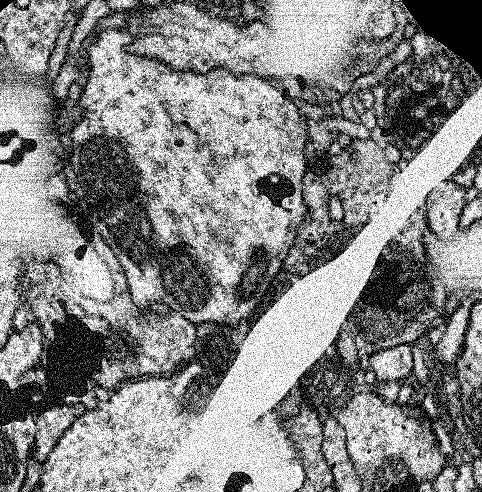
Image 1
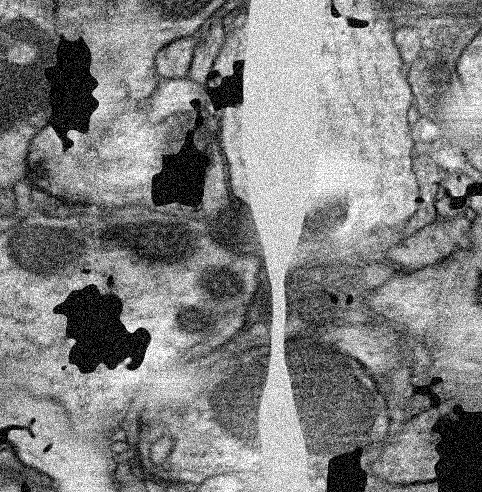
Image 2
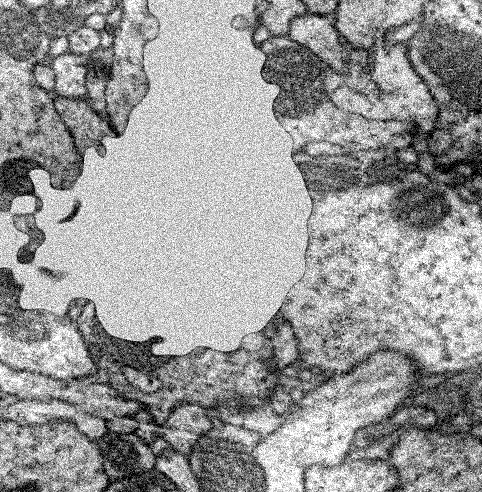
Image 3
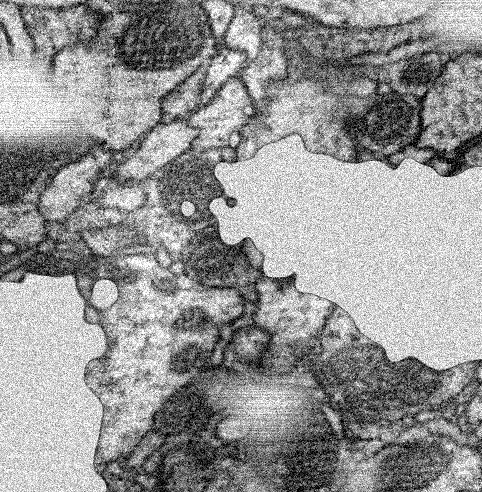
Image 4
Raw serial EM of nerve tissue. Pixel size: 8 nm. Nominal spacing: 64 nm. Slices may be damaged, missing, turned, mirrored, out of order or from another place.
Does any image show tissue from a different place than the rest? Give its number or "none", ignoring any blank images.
none

